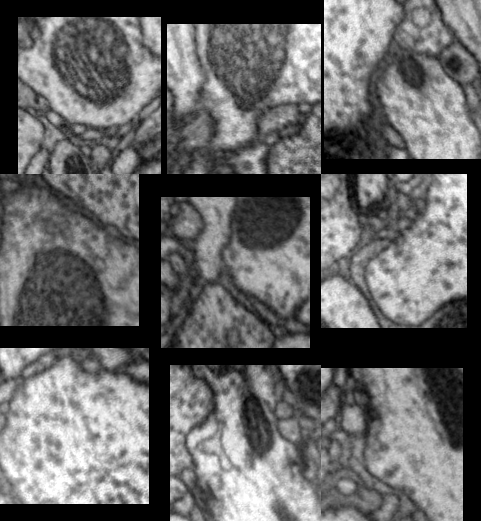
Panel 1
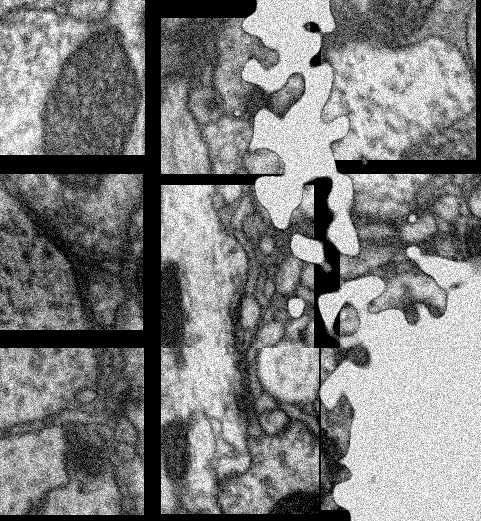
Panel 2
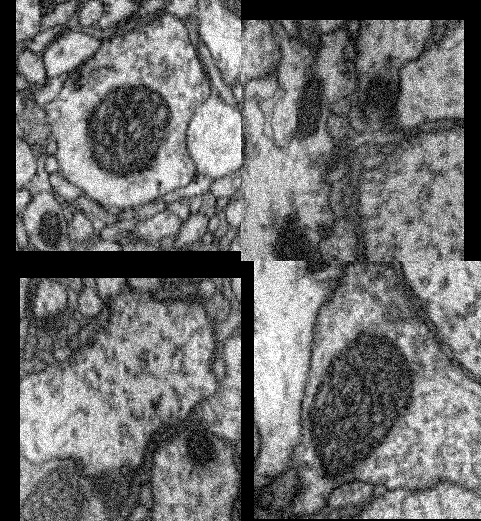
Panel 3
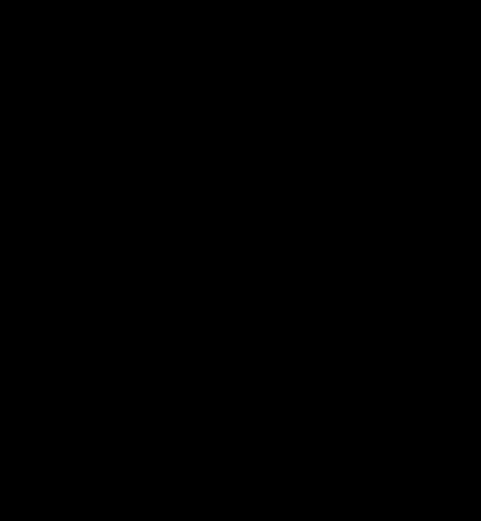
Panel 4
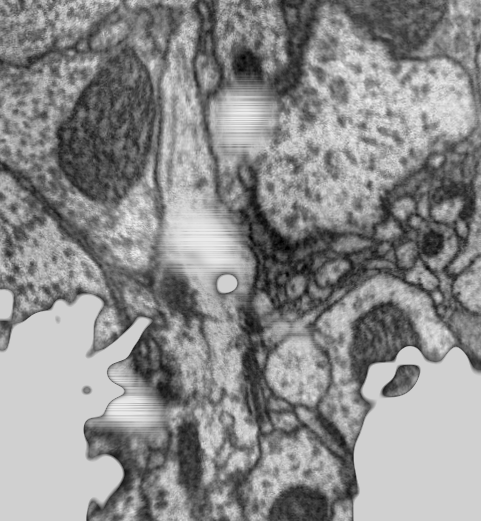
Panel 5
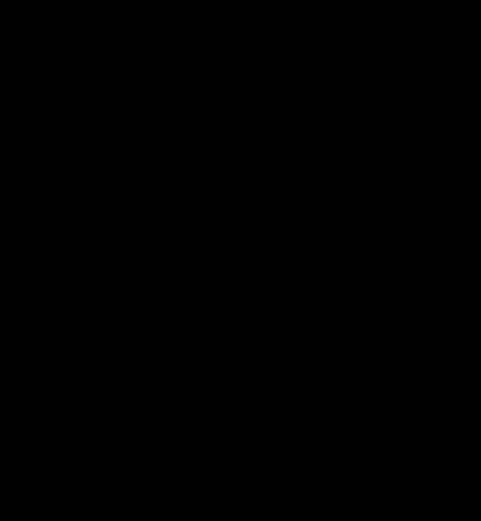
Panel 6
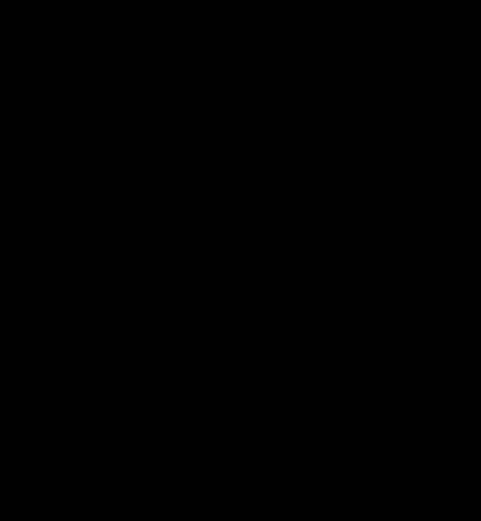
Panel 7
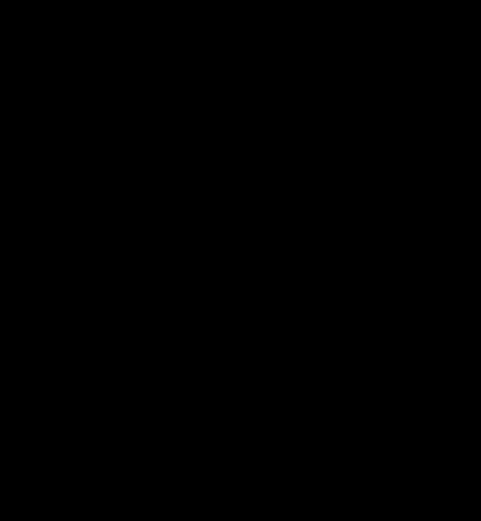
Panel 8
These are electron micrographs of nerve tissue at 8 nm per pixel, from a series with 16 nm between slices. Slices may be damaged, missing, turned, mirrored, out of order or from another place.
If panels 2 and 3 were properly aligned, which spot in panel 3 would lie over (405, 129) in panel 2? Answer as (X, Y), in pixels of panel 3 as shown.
(87, 369)

